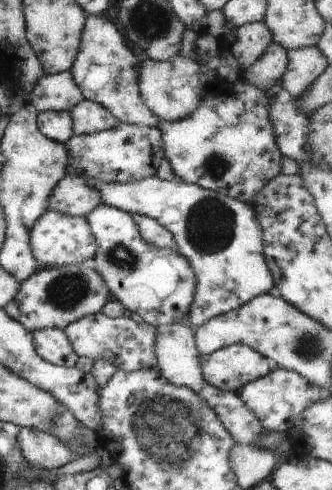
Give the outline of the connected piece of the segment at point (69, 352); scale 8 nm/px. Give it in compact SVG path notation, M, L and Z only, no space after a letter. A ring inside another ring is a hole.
M57 328L32 332L32 344L41 359L56 366L71 367L78 358L63 330Z

